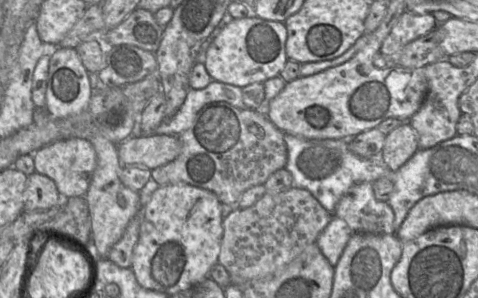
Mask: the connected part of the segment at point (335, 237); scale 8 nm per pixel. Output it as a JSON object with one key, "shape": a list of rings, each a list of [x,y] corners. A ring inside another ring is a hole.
{"shape":[[[333,216],[317,238],[317,245],[333,267],[337,265],[353,233],[343,219]]]}

